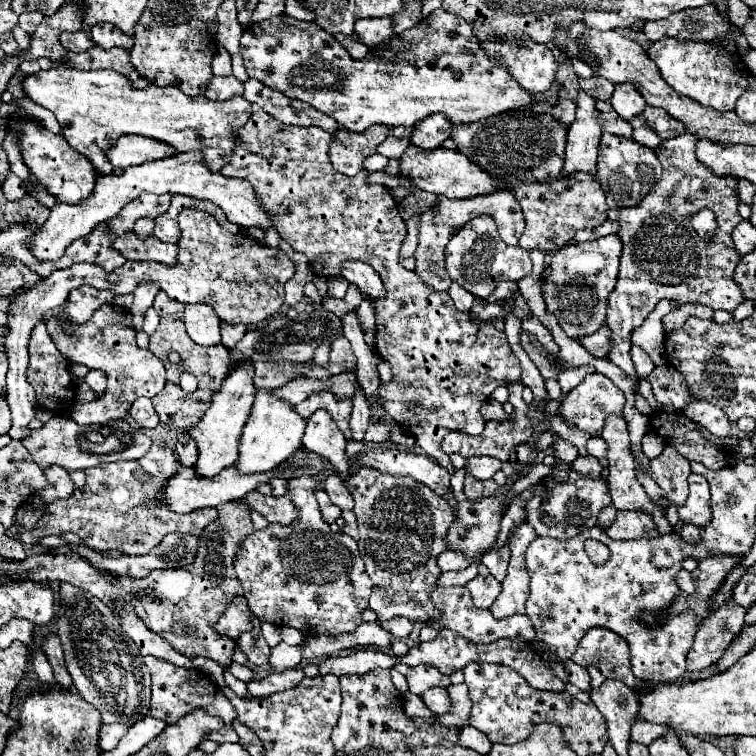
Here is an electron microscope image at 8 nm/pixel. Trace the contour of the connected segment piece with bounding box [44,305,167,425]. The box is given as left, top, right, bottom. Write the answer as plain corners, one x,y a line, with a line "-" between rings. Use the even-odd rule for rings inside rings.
102,305
88,323
84,325
68,323
72,327
72,333
64,331
64,323
60,317
50,317
44,323
52,339
56,339
56,347
64,355
64,359
72,363
84,363
90,369
102,369
108,375
108,389
100,399
86,405
74,403
70,415
72,419
76,419
76,423
92,425
124,419
134,399
152,398
165,387
167,379
164,363
148,349
140,349
136,345
136,331
132,327
132,319
126,309
116,305

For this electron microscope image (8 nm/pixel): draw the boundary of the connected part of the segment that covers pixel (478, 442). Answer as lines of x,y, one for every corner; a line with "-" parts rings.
514,383
510,385
510,403
514,405
514,413
510,419
504,419
504,421
488,421
484,431
480,435
464,435
462,431
450,431
444,441
442,441
442,449
446,453
460,453
464,459
470,459
470,457
496,457
500,459
502,463
510,461
510,455
514,453
514,449
518,445
522,445
524,441
530,439
532,431
534,431
534,425
532,425
532,419
528,417
528,405
524,403
522,399
522,383

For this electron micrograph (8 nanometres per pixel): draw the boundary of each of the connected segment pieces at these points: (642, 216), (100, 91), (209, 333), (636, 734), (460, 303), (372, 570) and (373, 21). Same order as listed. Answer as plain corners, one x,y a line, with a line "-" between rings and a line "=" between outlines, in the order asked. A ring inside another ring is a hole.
694,133
678,135
676,139
662,141
656,155
662,163
662,177
656,187
644,197
644,201
630,209
610,209
608,217
620,223
618,237
622,239
622,259
616,289
608,299
606,325
612,329
612,349
606,355
616,367
620,367
634,385
634,407
650,417
654,409
638,393
640,379
634,373
630,361
630,335
644,323
648,313
654,311
660,299
674,299
678,303
702,303
710,309
734,311
744,303
744,293
734,281
734,269
740,261
740,253
734,247
732,232
742,220
738,213
738,181
732,175
716,175
696,157
696,145
700,137
-
700,207
710,207
716,213
718,229
712,243
704,243
692,229
688,215
=
56,67
24,77
22,87
32,101
56,115
70,147
88,157
100,175
114,171
106,151
128,133
162,139
172,143
178,151
198,149
208,167
220,171
234,149
236,133
252,117
252,103
242,95
234,95
226,101
210,101
204,95
188,97
178,87
162,89
148,85
144,89
132,89
132,85
116,71
76,71
=
186,305
184,311
186,331
202,347
220,343
220,319
208,305
=
638,719
638,721
634,723
634,727
632,727
632,735
630,735
630,739
648,745
652,739
662,737
662,735
664,735
666,731
670,731
670,729
672,729
670,725
654,725
654,723
650,723
650,721
=
453,282
448,291
451,299
455,307
462,311
467,312
473,306
475,301
481,301
482,299
476,297
469,292
467,292
464,288
460,287
458,283
=
360,467
356,473
352,473
346,479
346,487
350,495
354,497
354,515
358,519
358,531
360,541
358,549
366,565
366,573
370,575
374,583
374,591
370,595
370,609
376,611
378,621
390,621
394,617
408,617
414,621
422,621
436,631
450,629
460,637
470,639
472,643
492,643
496,639
518,639
530,643
534,639
532,625
528,623
526,615
512,615
504,619
496,619
490,611
482,611
472,603
470,591
466,587
438,587
438,579
442,575
436,557
444,551
448,551
446,535
452,523
456,521
456,511
450,507
446,499
430,491
426,485
422,485
416,479
408,477
392,477
384,475
380,471
372,471
366,467
=
390,16
363,18
356,21
354,33
360,37
362,43
366,43
372,49
389,39
393,31
393,21

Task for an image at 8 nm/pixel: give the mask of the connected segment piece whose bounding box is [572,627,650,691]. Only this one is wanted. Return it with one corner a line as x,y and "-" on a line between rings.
606,627
590,629
578,643
572,661
582,667
598,667
606,679
618,679
636,691
648,691
650,683
634,677
626,639

